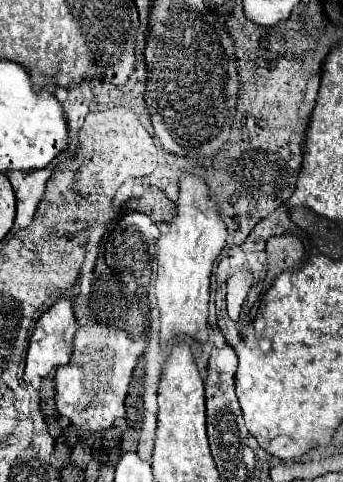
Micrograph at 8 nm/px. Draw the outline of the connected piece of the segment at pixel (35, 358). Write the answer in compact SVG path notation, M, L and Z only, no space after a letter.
M60 298L46 314L42 314L42 318L38 320L34 328L34 334L28 346L28 356L26 356L24 380L32 382L32 378L44 378L44 376L50 376L58 366L66 366L72 356L72 348L74 348L72 340L74 340L76 330L78 326L76 326L72 304L68 298Z

